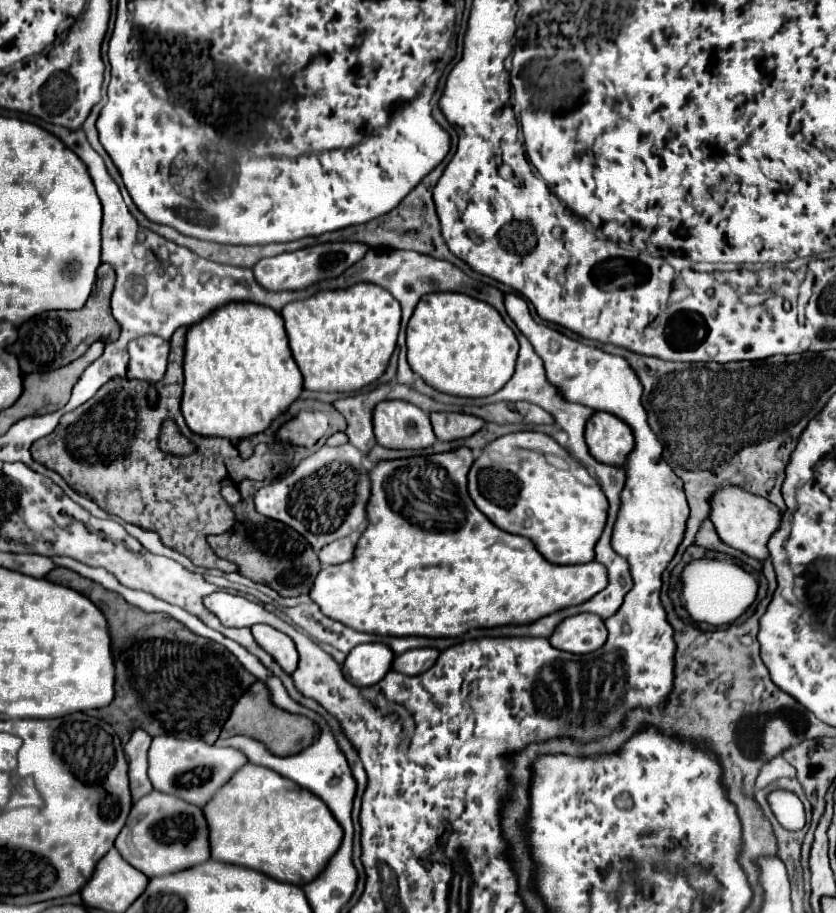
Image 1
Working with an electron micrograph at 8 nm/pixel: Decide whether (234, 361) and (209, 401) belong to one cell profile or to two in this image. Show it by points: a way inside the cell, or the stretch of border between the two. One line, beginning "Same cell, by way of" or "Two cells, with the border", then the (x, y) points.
Same cell, by way of (214, 377)

